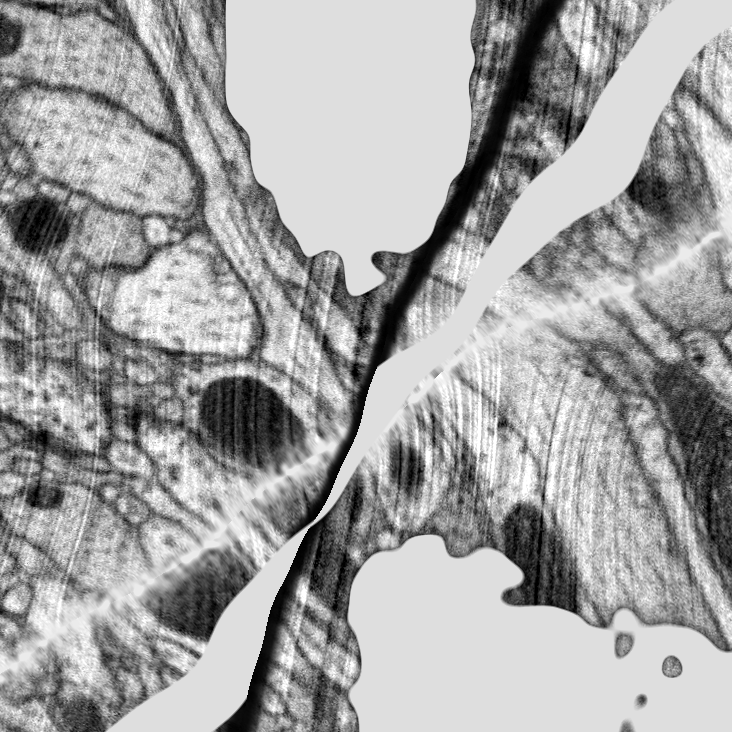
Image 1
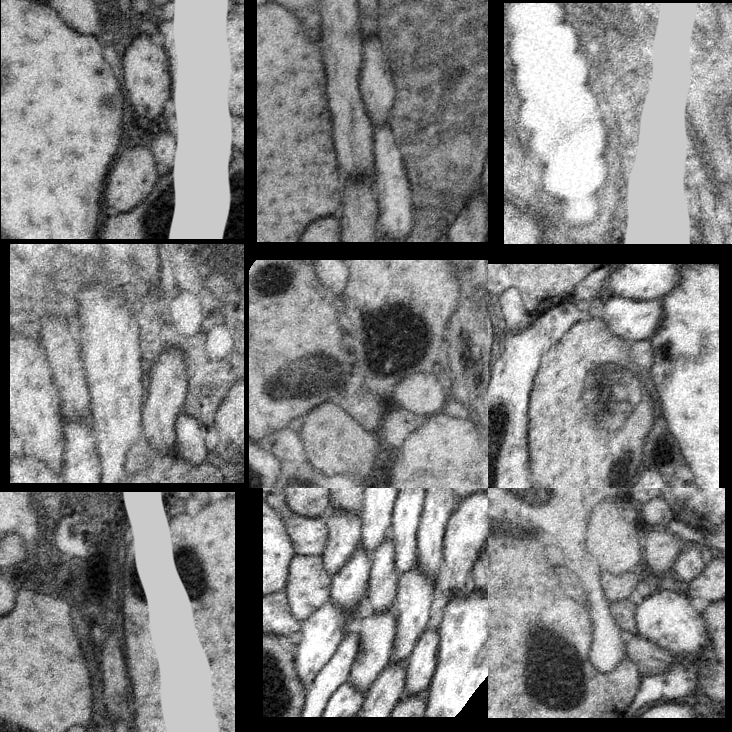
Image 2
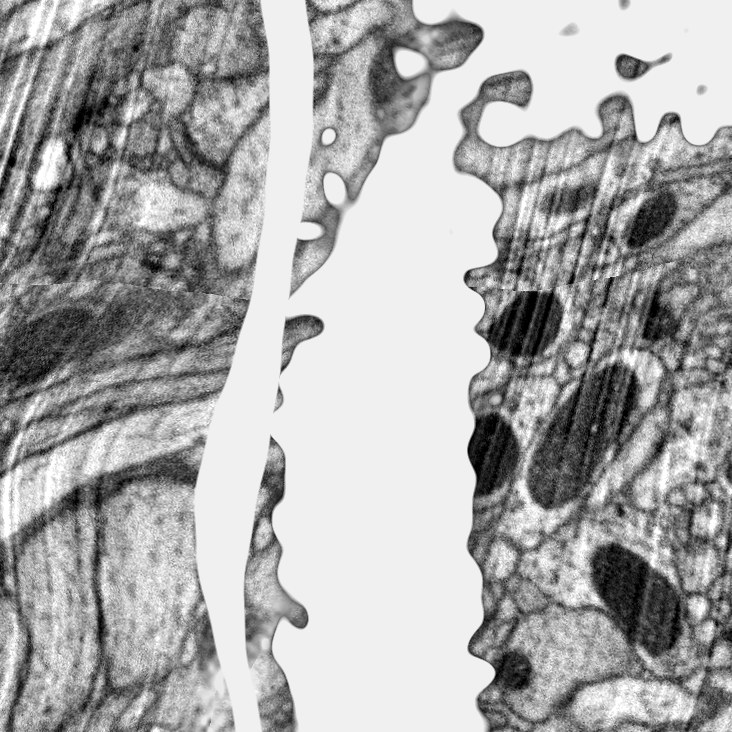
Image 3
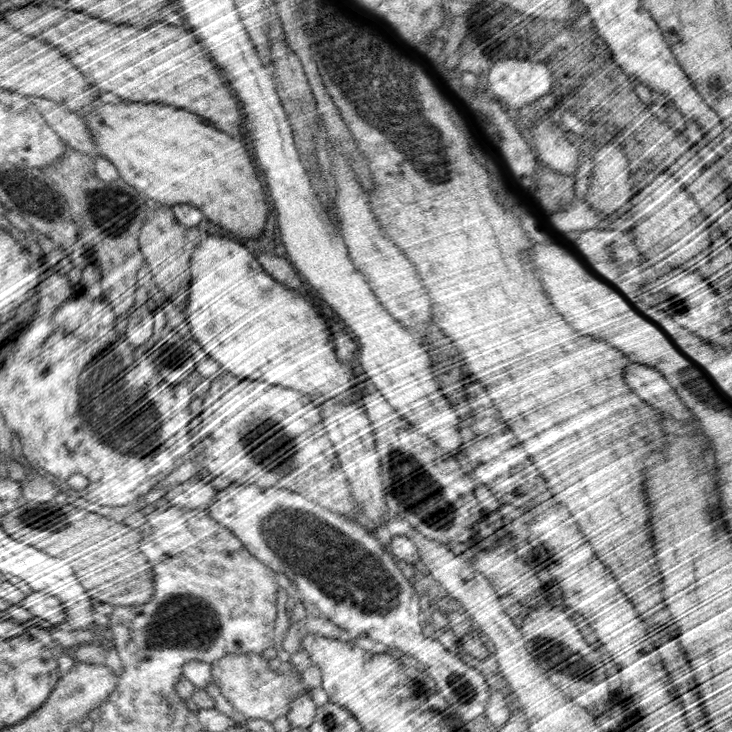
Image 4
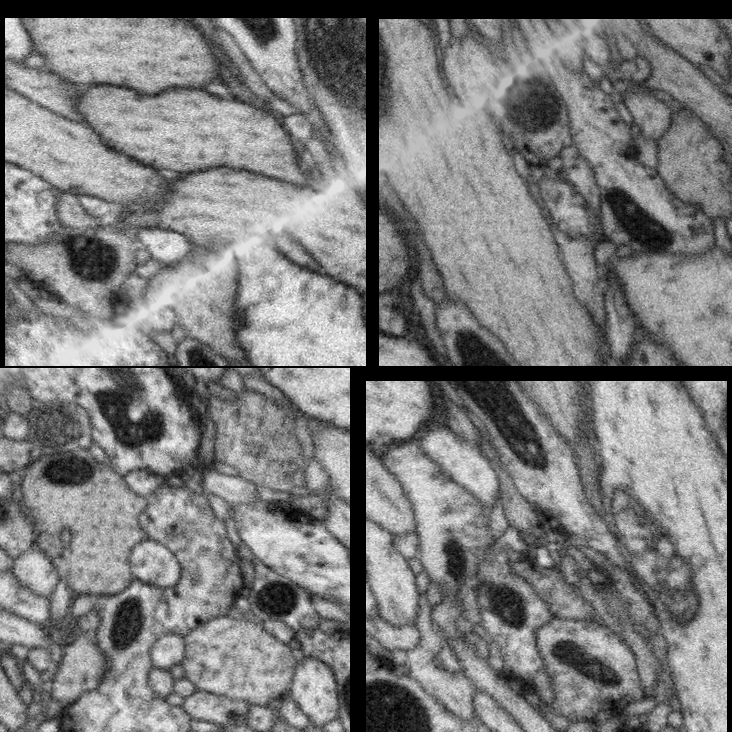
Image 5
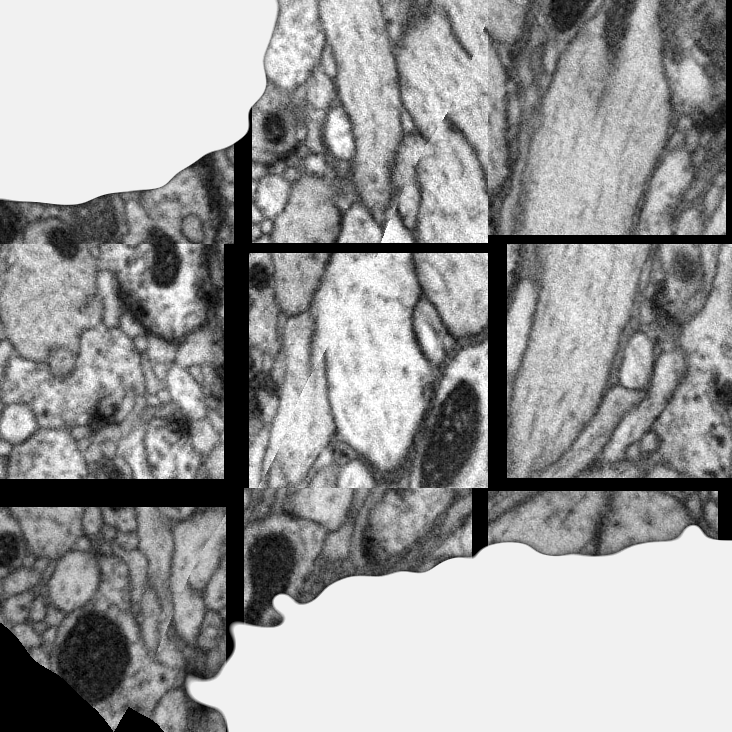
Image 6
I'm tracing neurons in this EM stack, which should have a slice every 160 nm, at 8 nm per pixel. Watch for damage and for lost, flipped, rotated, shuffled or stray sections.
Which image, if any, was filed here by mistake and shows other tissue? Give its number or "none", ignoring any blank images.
2

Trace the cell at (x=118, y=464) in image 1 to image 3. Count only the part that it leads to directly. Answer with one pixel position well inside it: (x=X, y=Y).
(x=502, y=560)

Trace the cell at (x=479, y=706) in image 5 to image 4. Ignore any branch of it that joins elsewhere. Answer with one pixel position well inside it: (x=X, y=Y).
(x=335, y=563)

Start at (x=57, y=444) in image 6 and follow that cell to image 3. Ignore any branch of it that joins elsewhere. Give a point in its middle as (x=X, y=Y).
(x=698, y=567)

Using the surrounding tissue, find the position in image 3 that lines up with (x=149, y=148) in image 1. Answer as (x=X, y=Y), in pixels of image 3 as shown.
(x=120, y=557)

